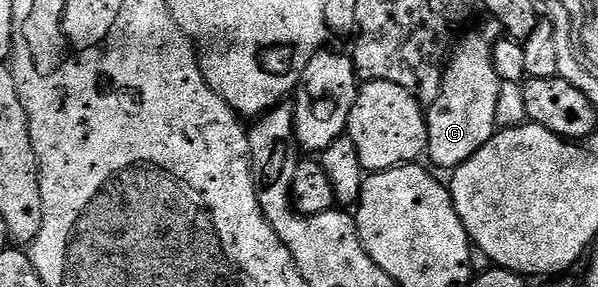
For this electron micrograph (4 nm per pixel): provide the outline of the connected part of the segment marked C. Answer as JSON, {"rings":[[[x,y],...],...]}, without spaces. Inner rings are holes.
{"rings":[[[486,18],[484,22],[478,31],[473,31],[470,35],[462,34],[452,48],[445,64],[445,74],[441,77],[439,101],[435,101],[427,109],[427,159],[434,163],[434,168],[456,169],[479,149],[483,149],[483,145],[487,145],[489,138],[498,130],[497,106],[501,103],[503,84],[495,73],[493,47],[502,38],[503,32],[499,21]]]}

